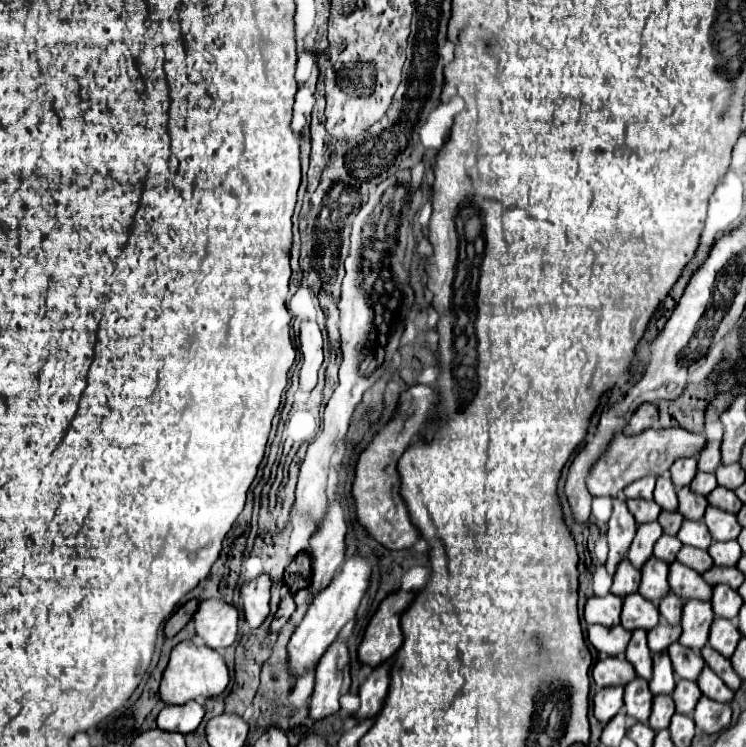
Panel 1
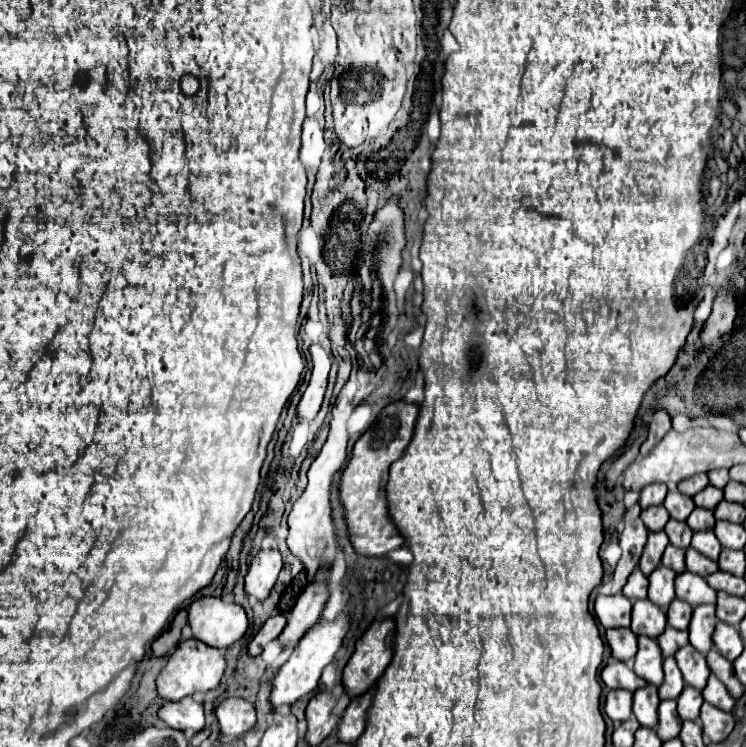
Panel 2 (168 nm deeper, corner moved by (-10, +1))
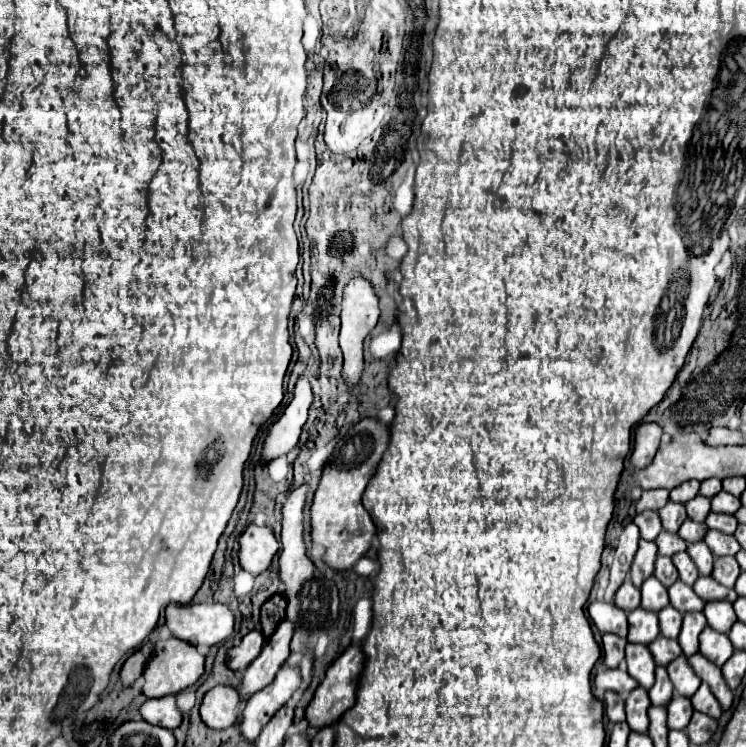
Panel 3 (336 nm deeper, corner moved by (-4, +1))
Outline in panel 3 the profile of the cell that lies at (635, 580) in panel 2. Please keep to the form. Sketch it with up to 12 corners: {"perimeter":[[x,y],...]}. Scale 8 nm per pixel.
{"perimeter":[[630,582],[616,592],[614,604],[626,614],[640,606],[640,590]]}

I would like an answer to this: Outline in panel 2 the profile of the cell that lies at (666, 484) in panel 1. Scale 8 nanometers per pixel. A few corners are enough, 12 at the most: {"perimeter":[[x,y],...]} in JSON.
{"perimeter":[[670,486],[664,500],[670,518],[686,520],[694,500]]}

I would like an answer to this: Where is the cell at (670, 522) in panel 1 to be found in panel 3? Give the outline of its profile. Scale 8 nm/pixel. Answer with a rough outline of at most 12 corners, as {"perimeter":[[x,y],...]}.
{"perimeter":[[660,532],[654,542],[660,556],[686,550],[678,534]]}

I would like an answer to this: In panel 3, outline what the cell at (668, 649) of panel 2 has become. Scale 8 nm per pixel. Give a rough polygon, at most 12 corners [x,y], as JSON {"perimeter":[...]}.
{"perimeter":[[658,636],[648,646],[658,666],[682,654],[678,642]]}

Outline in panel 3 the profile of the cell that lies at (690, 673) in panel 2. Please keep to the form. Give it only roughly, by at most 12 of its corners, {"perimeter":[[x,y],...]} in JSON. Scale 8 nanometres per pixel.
{"perimeter":[[686,656],[668,664],[674,690],[690,698],[700,678],[690,670]]}

